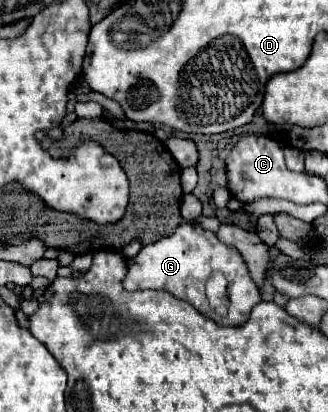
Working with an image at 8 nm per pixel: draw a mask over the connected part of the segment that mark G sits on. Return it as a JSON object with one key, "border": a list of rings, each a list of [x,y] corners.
{"border":[[[182,223],[176,229],[176,233],[172,233],[170,237],[164,237],[164,239],[160,239],[156,243],[144,245],[136,257],[128,259],[128,275],[124,277],[124,289],[128,289],[128,291],[138,291],[138,289],[168,291],[174,297],[194,305],[204,317],[208,317],[208,319],[212,319],[212,321],[216,321],[220,325],[242,325],[248,319],[246,313],[238,313],[234,317],[232,315],[218,315],[208,305],[204,287],[206,287],[206,281],[216,271],[224,273],[224,277],[228,281],[232,281],[232,283],[248,285],[248,291],[252,291],[252,307],[260,301],[258,287],[250,279],[248,269],[246,269],[240,253],[234,247],[220,243],[212,231],[206,231],[196,223]]]}

